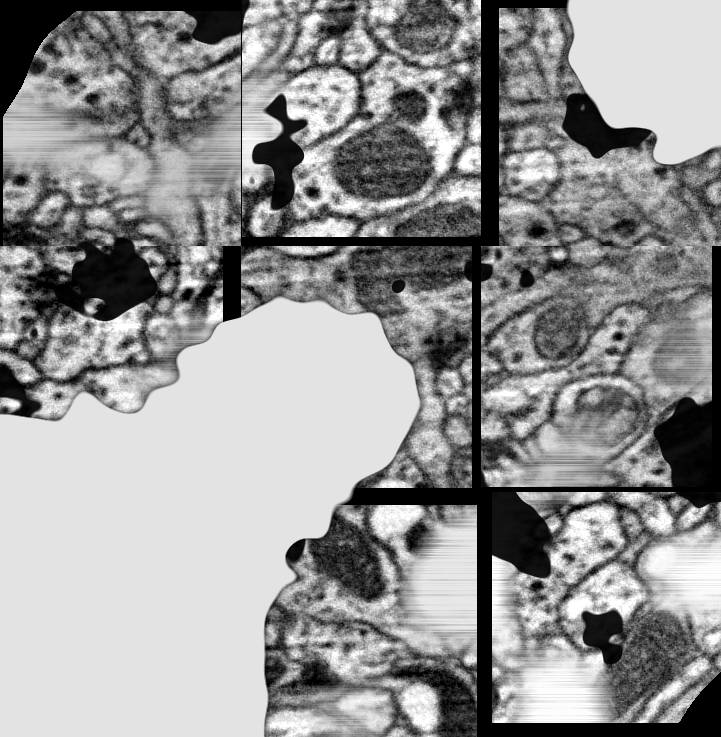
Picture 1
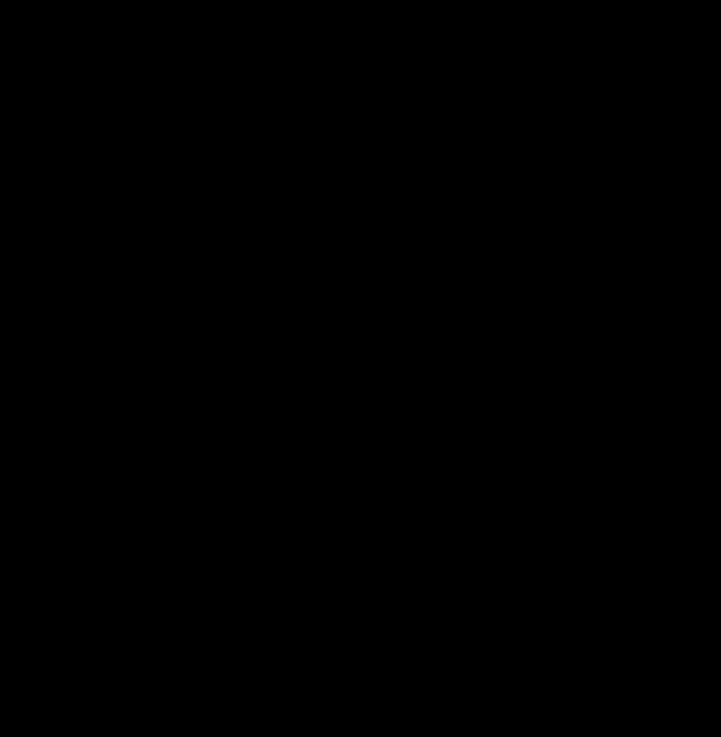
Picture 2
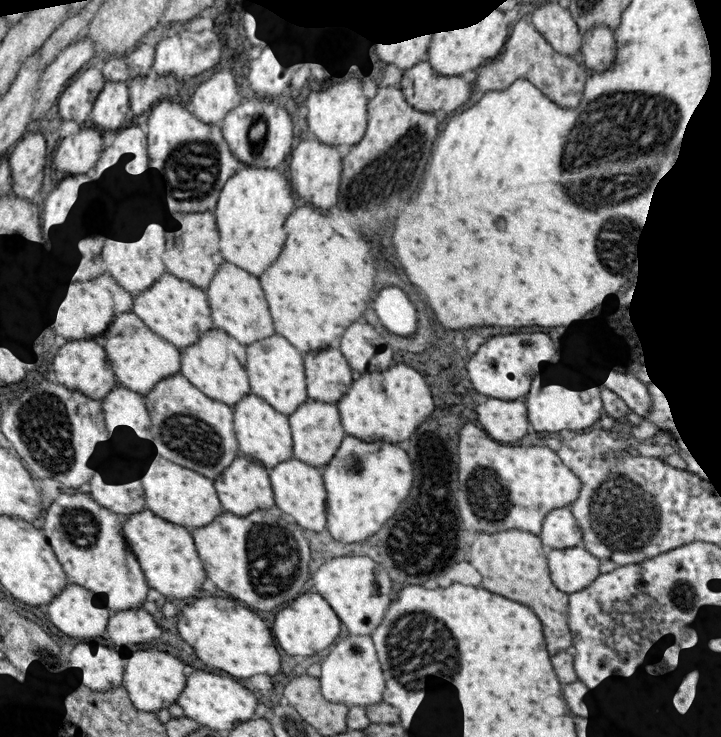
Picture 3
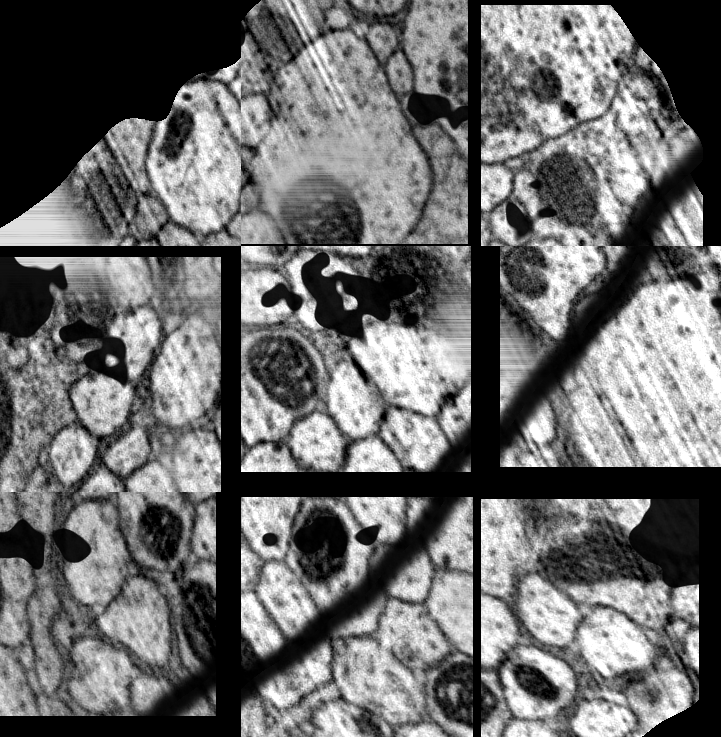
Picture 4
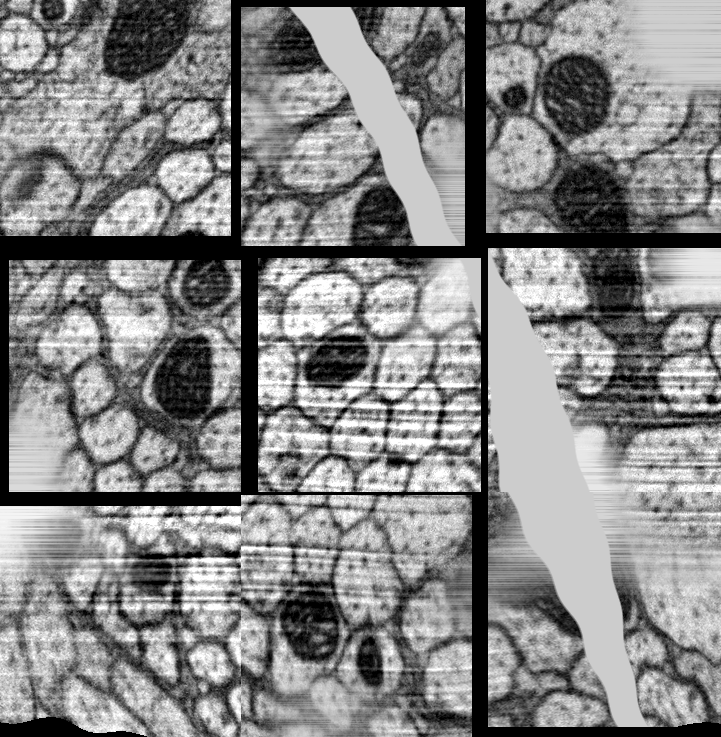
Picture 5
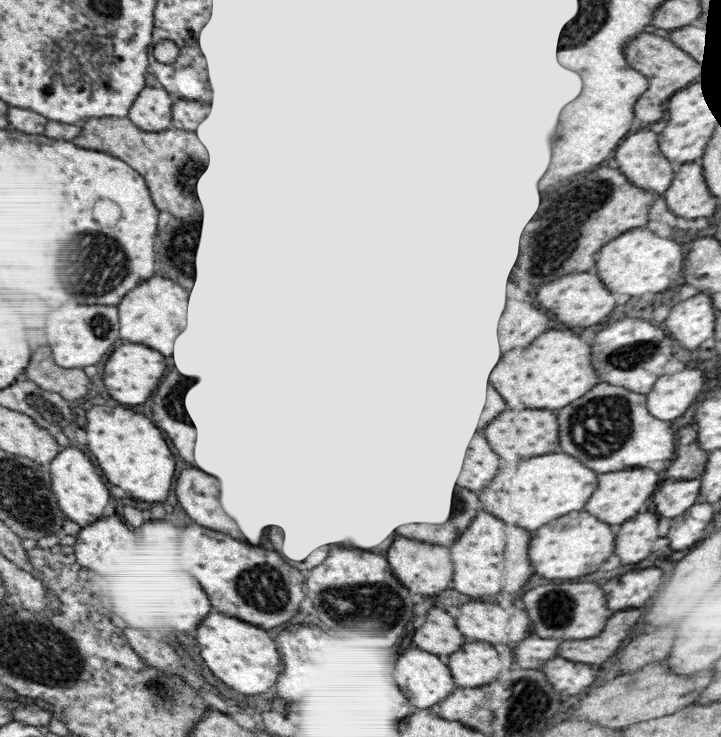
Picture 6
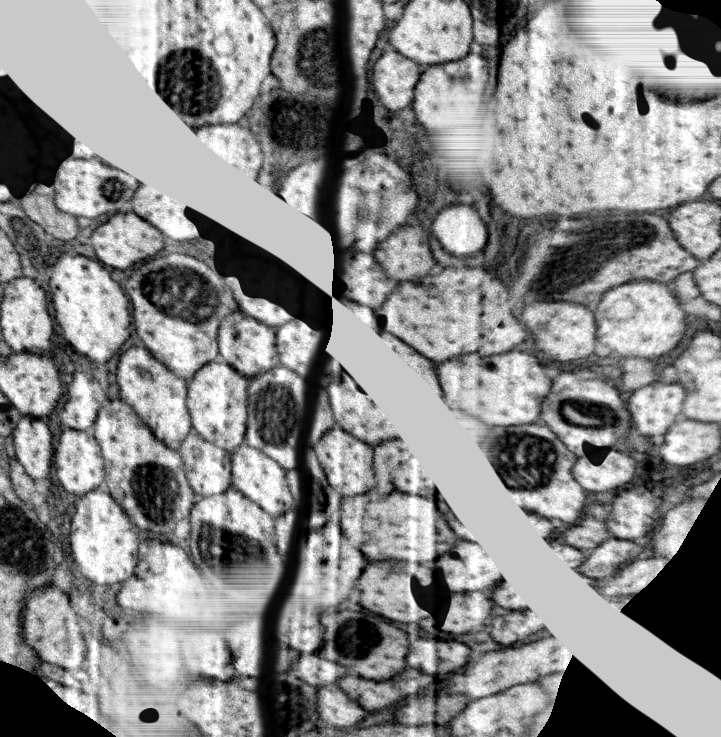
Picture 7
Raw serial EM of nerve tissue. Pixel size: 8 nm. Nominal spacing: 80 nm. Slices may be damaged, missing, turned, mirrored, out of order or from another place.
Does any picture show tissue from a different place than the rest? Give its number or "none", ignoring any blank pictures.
1

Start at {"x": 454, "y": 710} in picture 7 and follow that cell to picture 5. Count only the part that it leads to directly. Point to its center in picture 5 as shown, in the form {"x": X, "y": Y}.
{"x": 92, "y": 666}

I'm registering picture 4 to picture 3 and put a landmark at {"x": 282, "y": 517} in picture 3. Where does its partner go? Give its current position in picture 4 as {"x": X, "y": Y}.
{"x": 322, "y": 392}

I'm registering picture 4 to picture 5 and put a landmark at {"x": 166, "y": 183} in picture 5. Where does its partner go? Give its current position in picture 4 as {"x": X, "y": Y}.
{"x": 91, "y": 495}

